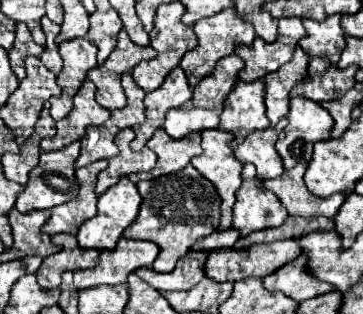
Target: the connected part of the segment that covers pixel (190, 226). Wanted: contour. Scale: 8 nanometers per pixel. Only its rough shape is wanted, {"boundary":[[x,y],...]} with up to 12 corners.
{"boundary":[[191,164],[137,188],[123,236],[159,244],[171,272],[217,230],[221,198]]}

